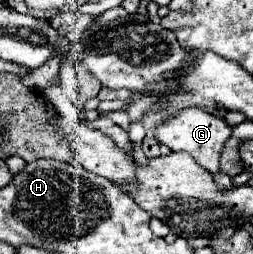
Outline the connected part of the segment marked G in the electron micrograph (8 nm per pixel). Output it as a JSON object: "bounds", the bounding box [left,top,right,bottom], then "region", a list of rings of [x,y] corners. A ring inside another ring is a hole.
{"bounds":[155,108,231,174],"region":[[[183,108],[177,114],[163,120],[155,128],[155,138],[159,140],[159,144],[165,144],[175,152],[183,150],[183,152],[191,154],[205,170],[209,170],[213,174],[219,172],[219,154],[229,136],[231,136],[231,126],[221,116],[209,114],[201,108]]]}

